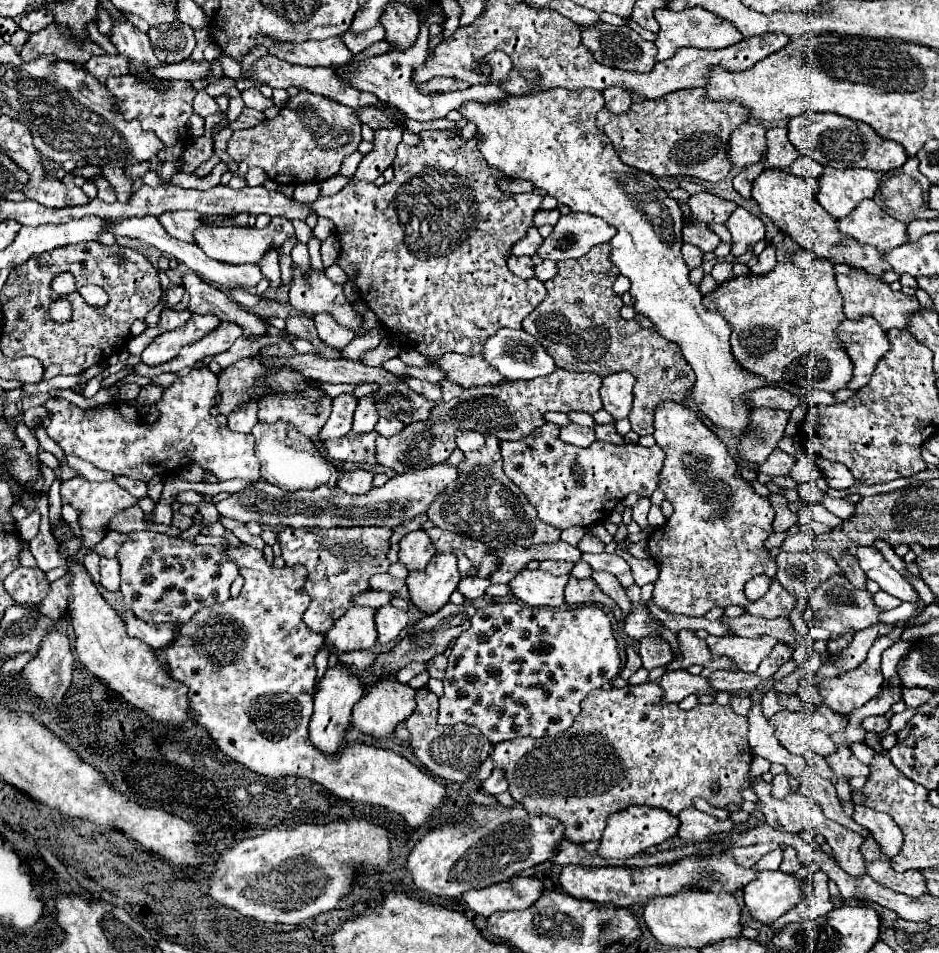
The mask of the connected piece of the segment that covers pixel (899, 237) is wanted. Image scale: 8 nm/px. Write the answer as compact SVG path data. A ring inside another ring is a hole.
M873 199L861 201L851 215L837 221L837 229L861 245L873 245L879 253L887 253L907 241L905 223L887 215Z

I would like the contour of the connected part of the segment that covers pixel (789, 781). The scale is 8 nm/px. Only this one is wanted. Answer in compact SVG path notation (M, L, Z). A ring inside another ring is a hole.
M781 773L773 777L773 789L771 789L771 797L775 799L783 799L791 793L795 793L799 789L797 779L793 779L789 773Z

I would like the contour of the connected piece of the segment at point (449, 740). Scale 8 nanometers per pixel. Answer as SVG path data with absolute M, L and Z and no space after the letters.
M427 687L415 689L417 693L417 709L415 713L405 721L405 727L411 733L411 749L415 757L435 775L447 781L457 781L463 783L467 781L479 765L487 759L491 751L491 741L481 735L479 729L459 723L453 727L445 727L437 723L437 703L435 703L435 693Z

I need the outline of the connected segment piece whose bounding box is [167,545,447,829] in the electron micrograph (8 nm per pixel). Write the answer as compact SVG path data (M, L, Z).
M243 545L239 549L229 547L227 555L237 561L239 573L245 579L239 597L195 613L187 625L181 625L177 639L171 643L171 647L167 647L167 661L171 667L169 673L173 679L189 687L191 709L199 713L199 725L207 729L207 733L215 739L217 747L227 757L243 763L255 773L267 777L307 777L315 783L321 783L341 799L365 805L381 805L389 811L395 811L405 817L405 821L413 829L429 823L447 799L447 787L433 775L421 771L405 757L387 749L353 743L341 749L337 755L325 757L307 739L307 725L311 719L315 695L313 657L323 645L323 635L313 633L303 623L303 613L309 605L309 595L303 587L307 569L301 565L275 569L263 559L261 551L249 545Z

